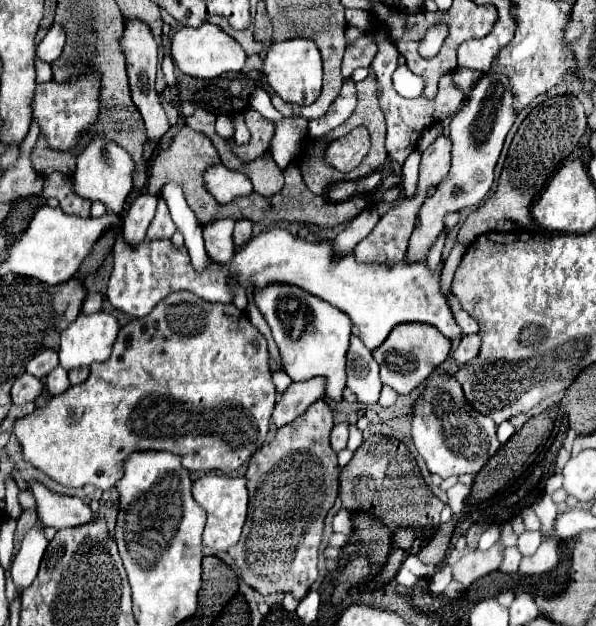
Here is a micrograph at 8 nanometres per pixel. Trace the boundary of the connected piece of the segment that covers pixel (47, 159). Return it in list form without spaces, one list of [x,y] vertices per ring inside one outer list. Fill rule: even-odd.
[[[43,137],[37,139],[35,149],[31,153],[31,161],[35,171],[39,171],[41,175],[51,175],[53,171],[65,173],[65,175],[73,175],[75,173],[75,161],[73,161],[73,153],[59,153],[47,147],[47,143],[43,141]]]

